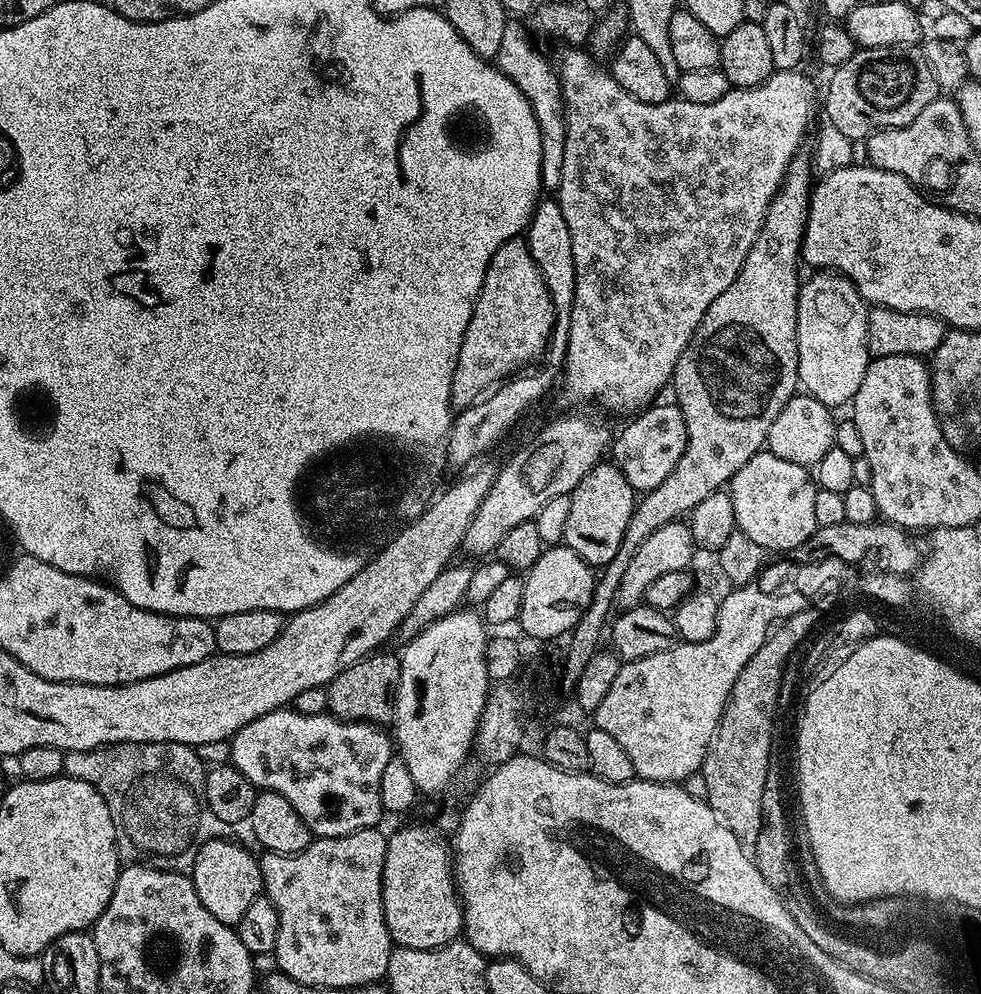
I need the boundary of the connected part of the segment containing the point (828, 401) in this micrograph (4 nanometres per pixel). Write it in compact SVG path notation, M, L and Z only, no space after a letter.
M816 270L812 277L800 285L798 297L798 318L796 319L796 345L798 346L799 387L827 408L839 409L839 404L847 405L858 394L862 378L868 369L870 353L868 350L869 305L860 297L856 285L847 276L836 270Z

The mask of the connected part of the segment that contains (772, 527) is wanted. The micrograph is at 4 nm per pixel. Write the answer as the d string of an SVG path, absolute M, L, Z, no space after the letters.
M767 450L756 452L730 481L736 527L769 553L789 554L817 530L814 518L816 489L809 469L786 462L786 458L778 458Z

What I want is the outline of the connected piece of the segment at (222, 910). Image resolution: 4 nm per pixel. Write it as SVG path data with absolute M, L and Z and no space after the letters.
M221 838L206 842L206 846L202 846L202 850L198 850L198 858L194 858L194 866L190 869L192 885L198 898L202 898L202 906L206 906L206 910L210 910L210 914L214 914L214 918L218 918L218 922L233 926L242 918L242 914L246 914L250 902L254 902L254 898L258 898L264 890L257 853L247 852L242 845L235 844L234 841L235 839L232 838Z

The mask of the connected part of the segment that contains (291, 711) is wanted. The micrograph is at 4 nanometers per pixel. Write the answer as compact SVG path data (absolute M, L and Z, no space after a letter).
M285 706L262 718L254 718L242 730L232 736L230 747L232 767L246 774L257 790L277 792L298 810L298 818L306 822L313 837L349 836L363 828L375 828L385 815L378 785L382 783L382 770L394 755L394 740L387 731L364 720L339 720L338 717L321 712L299 712L296 706Z

